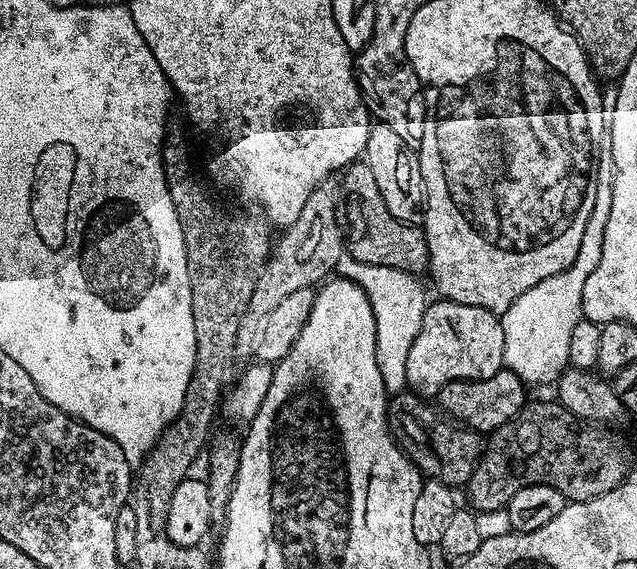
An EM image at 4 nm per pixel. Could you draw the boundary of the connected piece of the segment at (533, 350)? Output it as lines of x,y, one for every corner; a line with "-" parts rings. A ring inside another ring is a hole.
603,140
598,156
598,178
596,179
596,203
592,203
592,215
584,227
584,239
580,239
580,251
574,262
562,273
552,275
536,287
524,291
508,311
501,314
504,327
504,366
522,380
527,387
533,385
553,386
570,365
568,347
572,343
572,327
583,320
582,296
588,275
596,271
600,253
604,251
604,227
608,227
608,211
612,211
612,143

